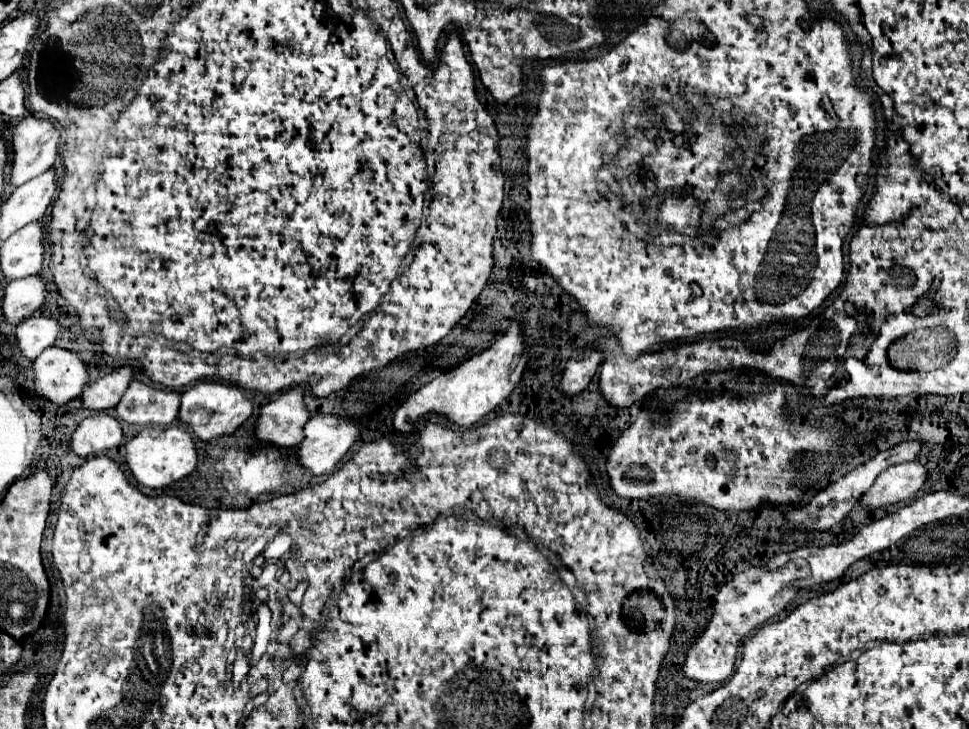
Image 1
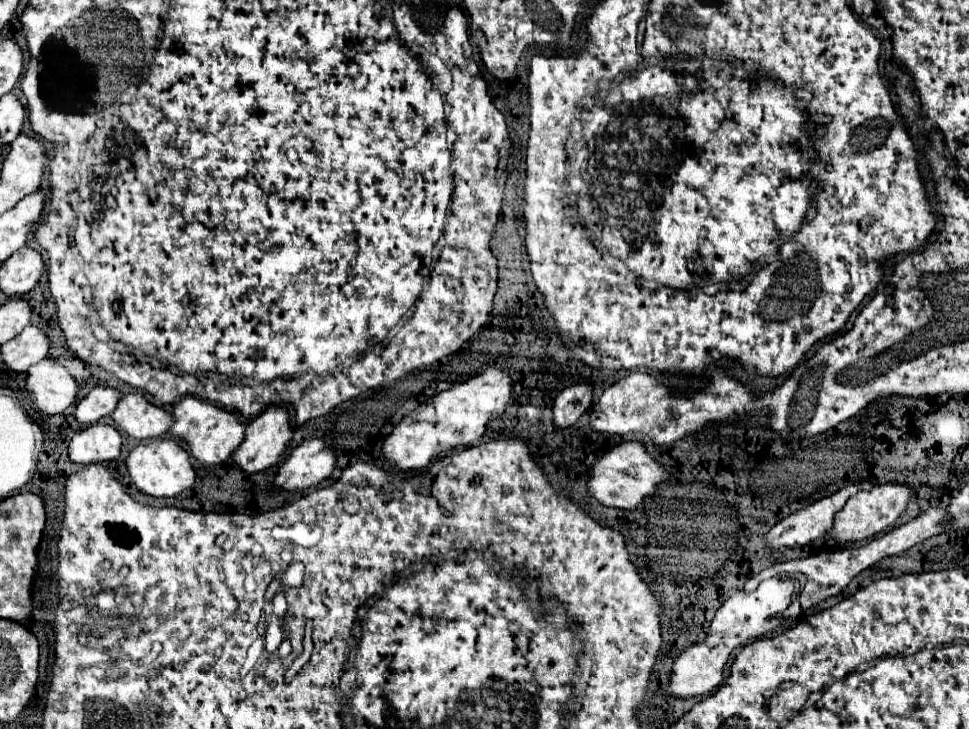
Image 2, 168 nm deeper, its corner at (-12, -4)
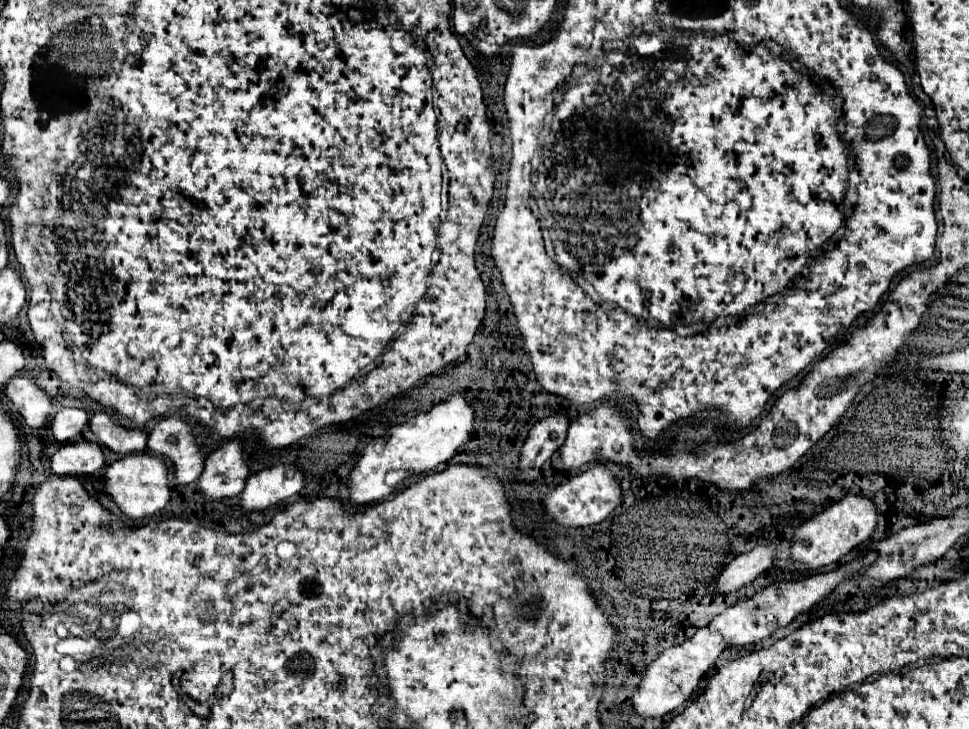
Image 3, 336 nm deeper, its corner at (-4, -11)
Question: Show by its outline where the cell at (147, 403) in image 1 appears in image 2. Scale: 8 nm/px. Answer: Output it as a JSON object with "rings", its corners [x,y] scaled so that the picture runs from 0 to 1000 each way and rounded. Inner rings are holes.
{"rings":[[[146,539],[127,542],[115,567],[119,583],[137,602],[158,602],[172,594],[176,567],[156,556]]]}

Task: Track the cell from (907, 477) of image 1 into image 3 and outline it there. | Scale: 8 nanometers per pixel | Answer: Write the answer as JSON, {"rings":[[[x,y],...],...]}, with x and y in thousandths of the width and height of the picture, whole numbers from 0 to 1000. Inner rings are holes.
{"rings":[[[874,678],[870,686],[858,691],[847,705],[839,708],[837,713],[833,713],[829,722],[822,724],[814,763],[816,771],[820,774],[820,782],[825,785],[845,782],[853,774],[864,771],[866,765],[870,765],[872,760],[876,760],[878,754],[882,754],[884,749],[889,749],[899,738],[899,733],[905,724],[905,713],[907,713],[907,700],[901,686],[886,678]]]}

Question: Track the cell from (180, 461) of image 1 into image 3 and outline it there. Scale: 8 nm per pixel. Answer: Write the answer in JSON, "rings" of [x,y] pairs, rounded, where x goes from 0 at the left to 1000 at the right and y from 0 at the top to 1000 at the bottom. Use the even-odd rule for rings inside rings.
{"rings":[[[154,623],[127,626],[108,645],[108,661],[110,661],[110,678],[121,689],[125,702],[137,713],[168,700],[176,683],[176,669],[172,664],[172,636],[164,626]]]}

